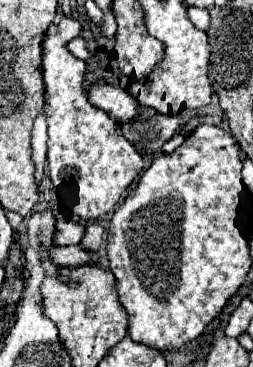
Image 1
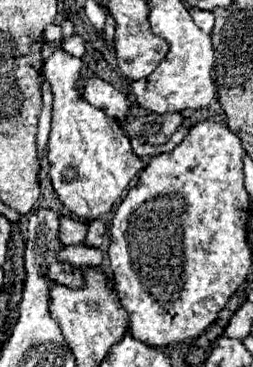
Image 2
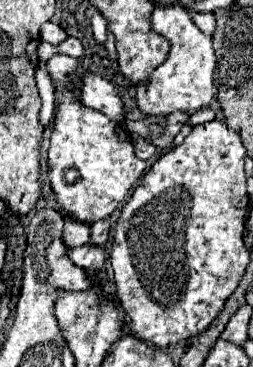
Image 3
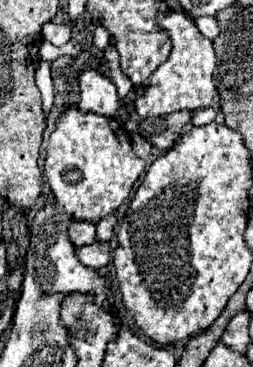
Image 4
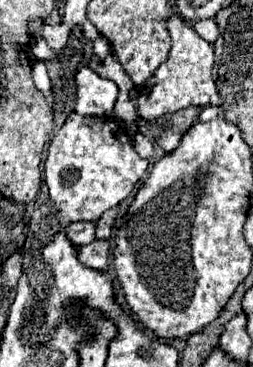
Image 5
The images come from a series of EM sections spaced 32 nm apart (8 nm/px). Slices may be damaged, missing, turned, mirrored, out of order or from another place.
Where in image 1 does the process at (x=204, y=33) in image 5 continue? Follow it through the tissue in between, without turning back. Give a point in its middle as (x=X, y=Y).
(x=200, y=18)

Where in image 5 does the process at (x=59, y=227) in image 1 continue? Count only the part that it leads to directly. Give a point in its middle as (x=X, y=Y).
(x=81, y=233)

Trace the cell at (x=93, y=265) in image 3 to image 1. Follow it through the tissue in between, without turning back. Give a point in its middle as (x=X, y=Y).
(x=64, y=257)

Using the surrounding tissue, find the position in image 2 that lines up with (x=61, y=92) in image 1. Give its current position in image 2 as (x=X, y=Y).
(x=61, y=93)

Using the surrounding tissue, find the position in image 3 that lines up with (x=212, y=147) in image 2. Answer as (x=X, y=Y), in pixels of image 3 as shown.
(x=212, y=148)

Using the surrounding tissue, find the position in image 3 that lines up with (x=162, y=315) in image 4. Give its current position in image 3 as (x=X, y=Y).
(x=162, y=316)

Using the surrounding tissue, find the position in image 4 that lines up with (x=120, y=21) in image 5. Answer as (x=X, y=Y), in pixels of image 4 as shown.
(x=120, y=19)

